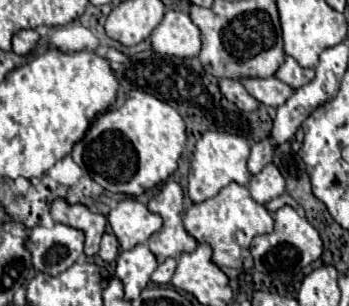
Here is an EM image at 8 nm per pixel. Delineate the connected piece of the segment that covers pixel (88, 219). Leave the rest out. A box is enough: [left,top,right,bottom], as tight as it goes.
[49,199,107,257]

